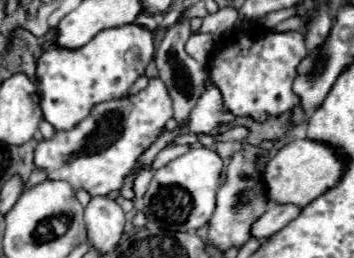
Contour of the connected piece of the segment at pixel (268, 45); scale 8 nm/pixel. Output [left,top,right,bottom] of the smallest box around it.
[209,32,307,120]

